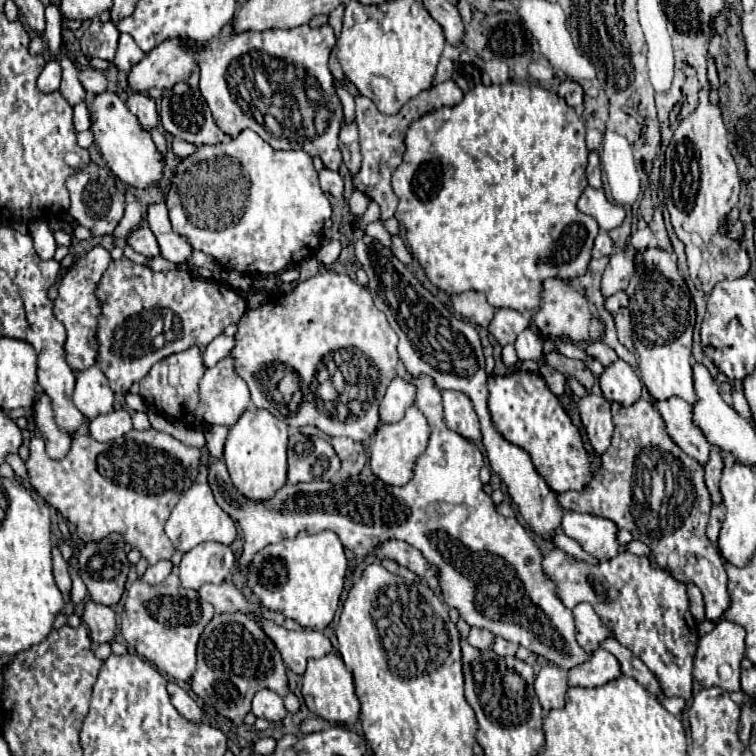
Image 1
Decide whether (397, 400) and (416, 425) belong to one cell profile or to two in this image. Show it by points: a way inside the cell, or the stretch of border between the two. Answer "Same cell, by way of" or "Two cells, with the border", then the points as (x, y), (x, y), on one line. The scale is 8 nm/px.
Two cells, with the border (382, 422), (387, 424), (396, 424), (398, 421), (401, 421), (404, 418), (406, 409), (408, 409), (408, 407), (411, 407), (412, 405), (415, 405)

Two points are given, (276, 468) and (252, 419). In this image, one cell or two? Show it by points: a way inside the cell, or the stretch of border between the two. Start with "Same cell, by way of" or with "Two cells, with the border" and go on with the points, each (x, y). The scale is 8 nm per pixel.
Same cell, by way of (265, 444)

